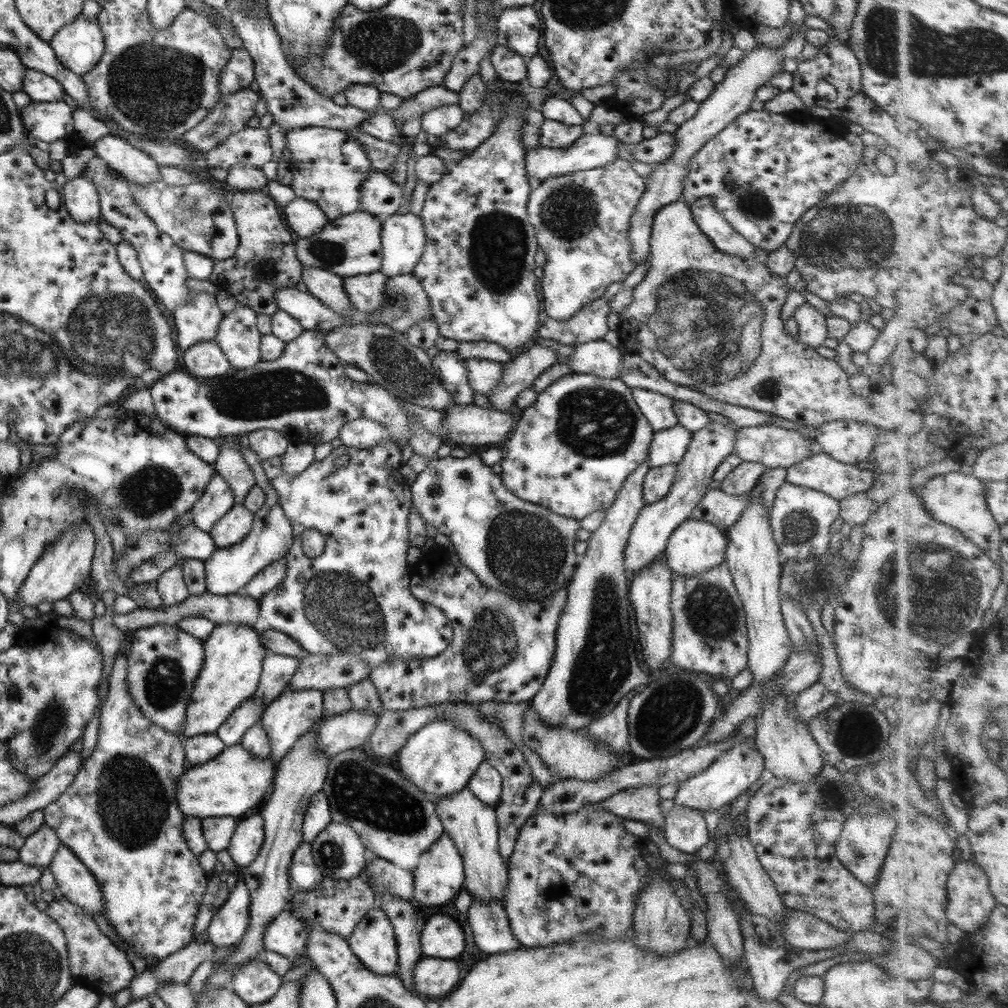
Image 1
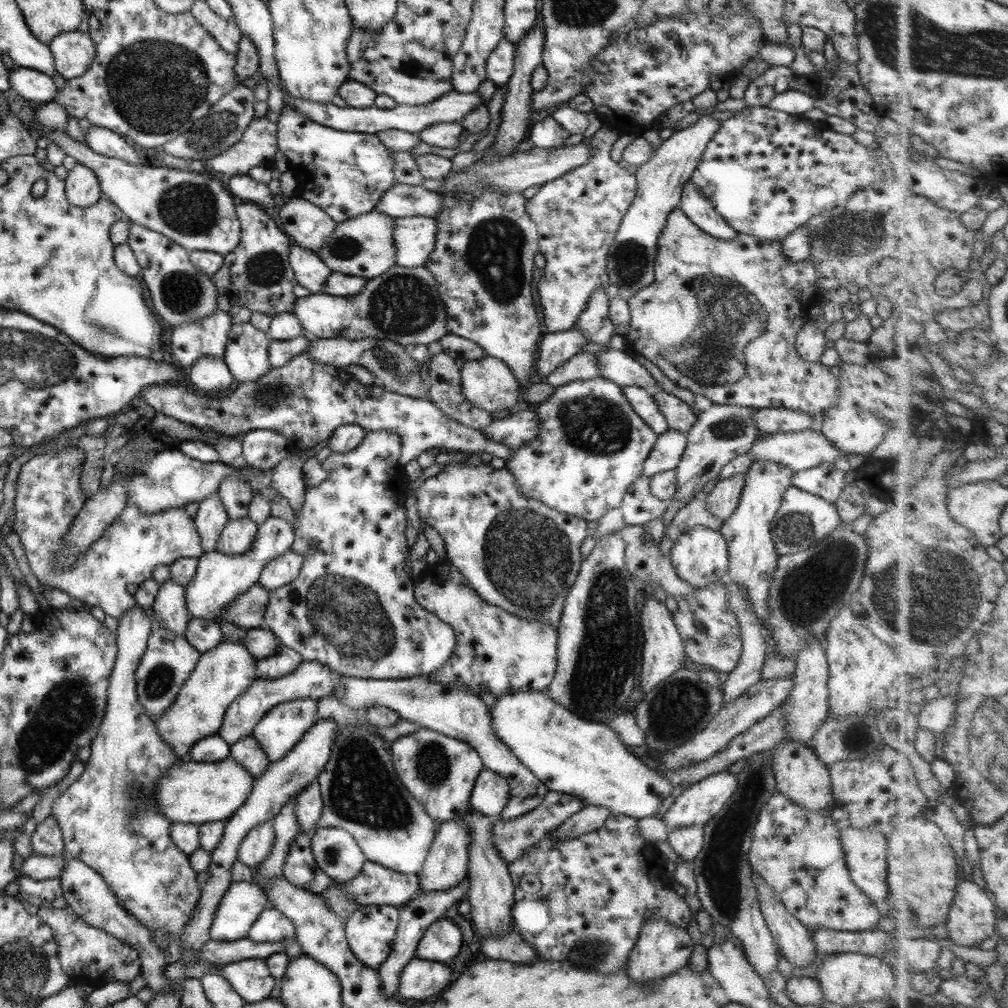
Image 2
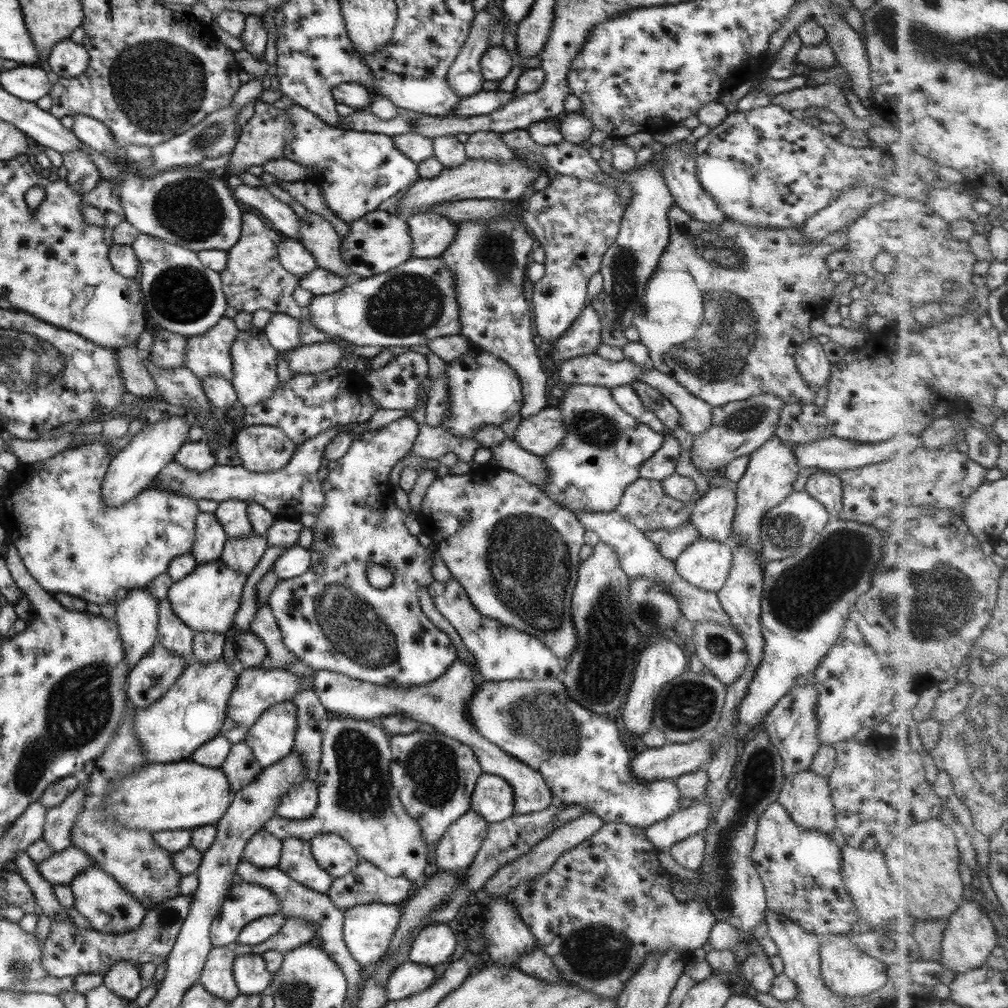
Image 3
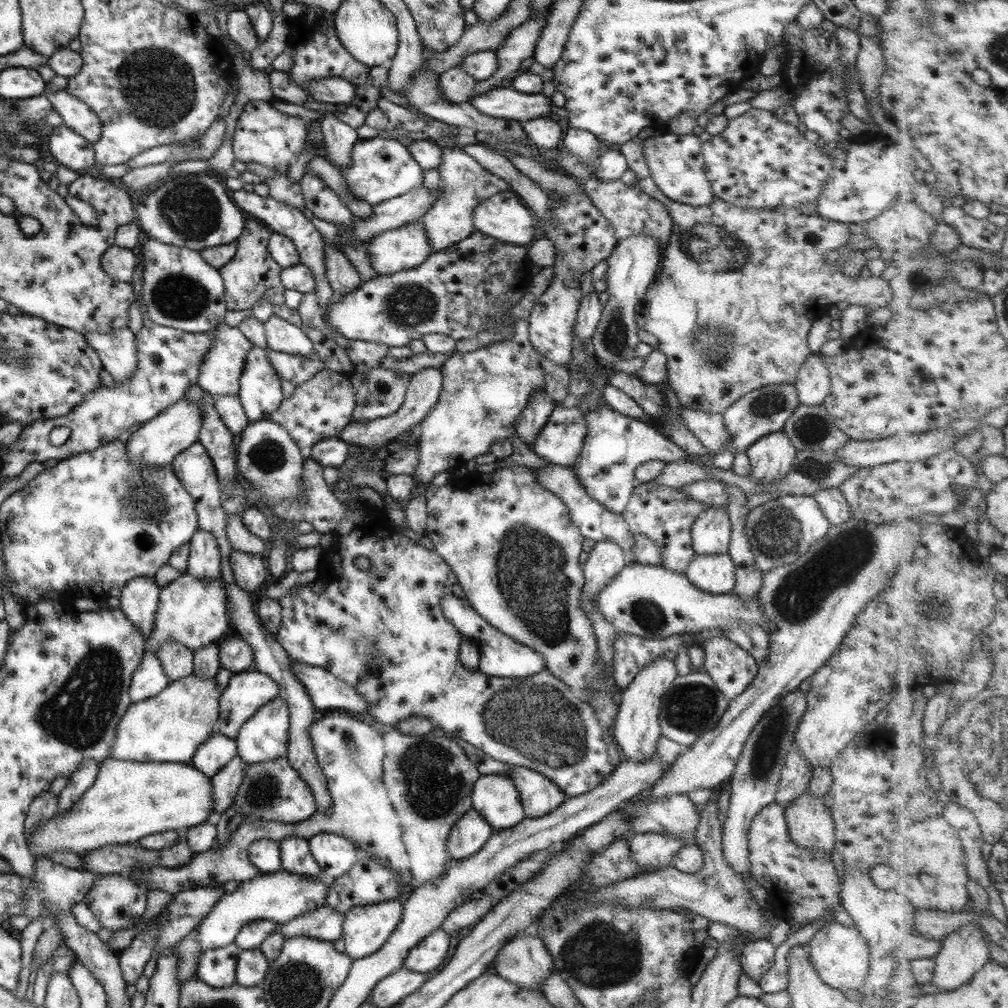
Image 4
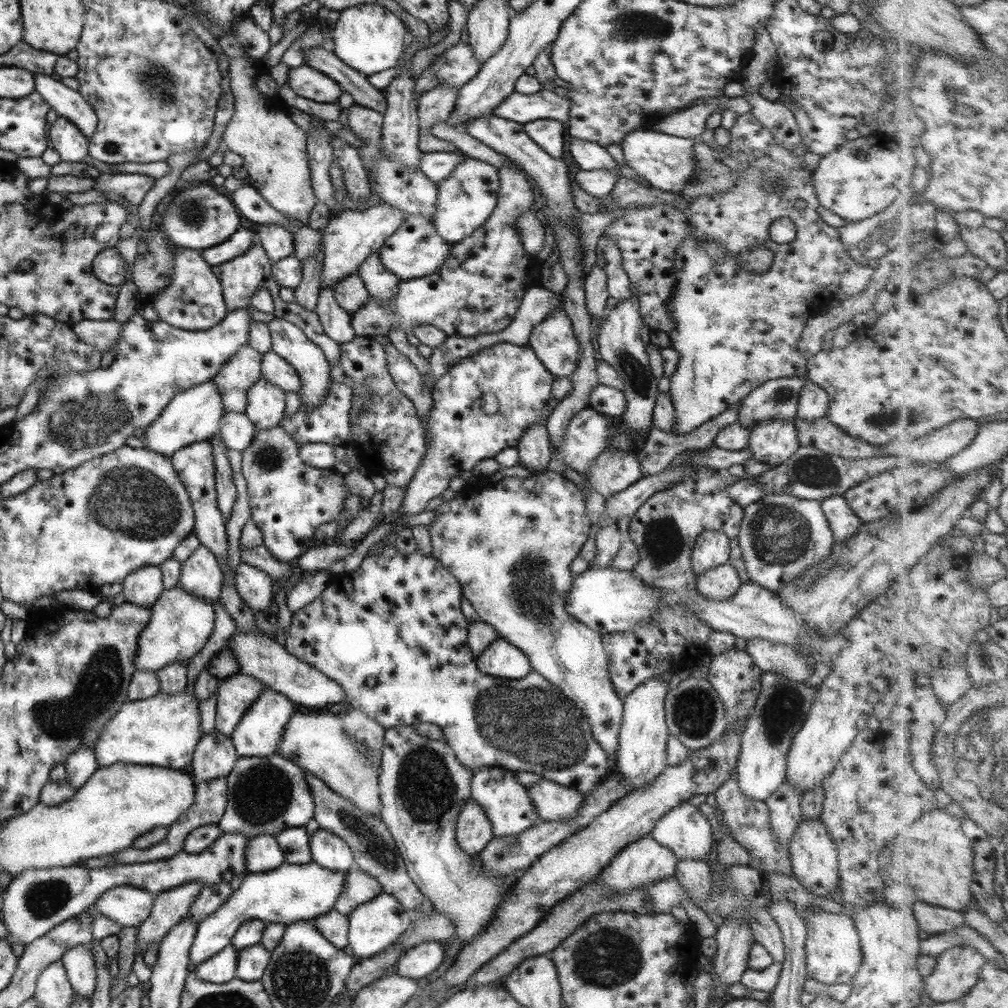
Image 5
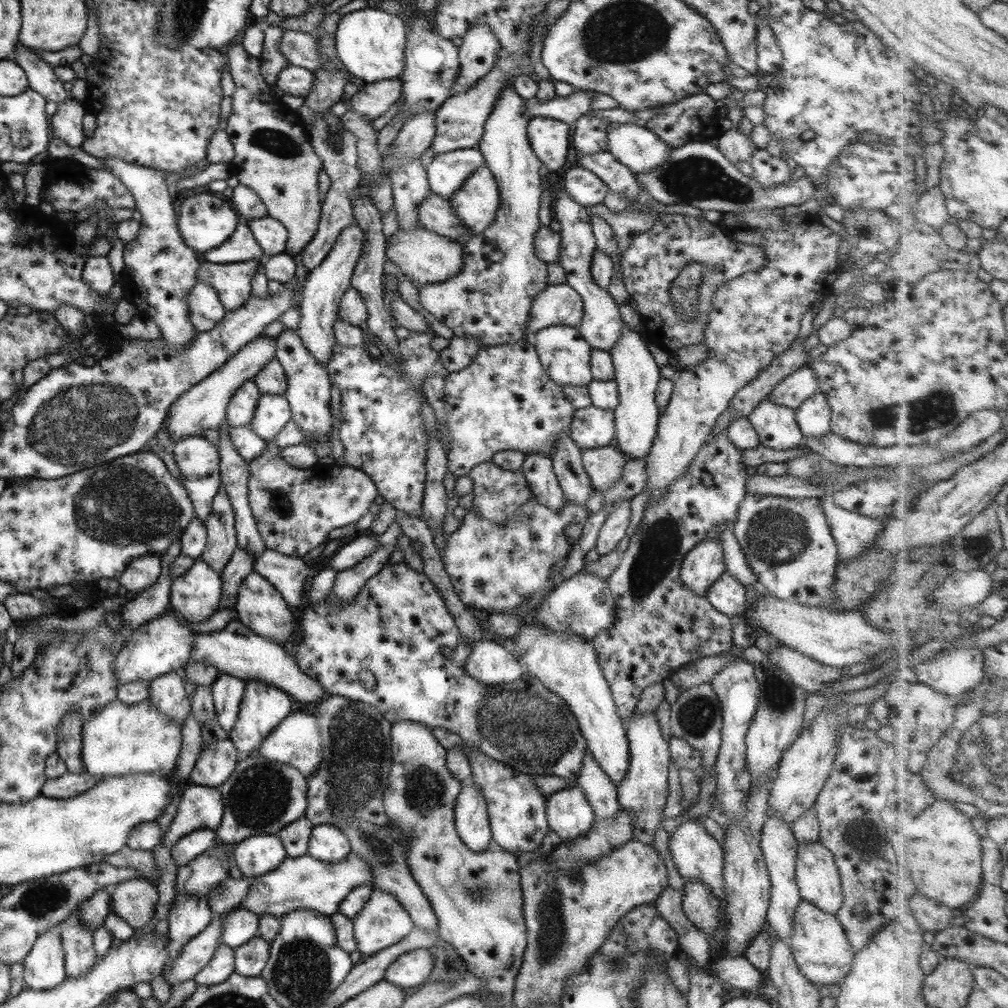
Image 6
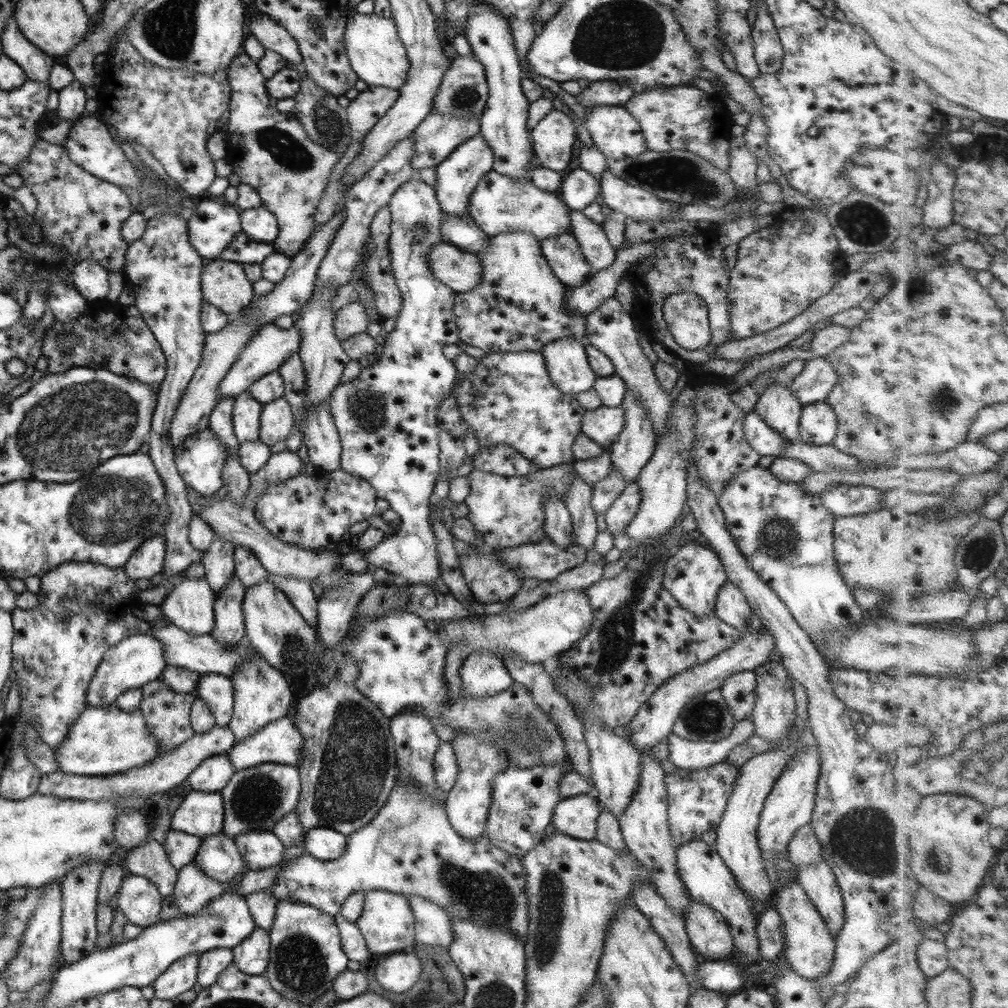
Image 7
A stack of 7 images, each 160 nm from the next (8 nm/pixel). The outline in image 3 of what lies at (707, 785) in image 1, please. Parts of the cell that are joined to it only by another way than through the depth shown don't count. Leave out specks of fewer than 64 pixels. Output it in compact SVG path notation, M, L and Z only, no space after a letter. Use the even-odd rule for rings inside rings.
M703 796L693 800L691 807L678 808L667 819L644 828L645 838L658 851L667 851L677 841L703 833L709 823L709 799Z

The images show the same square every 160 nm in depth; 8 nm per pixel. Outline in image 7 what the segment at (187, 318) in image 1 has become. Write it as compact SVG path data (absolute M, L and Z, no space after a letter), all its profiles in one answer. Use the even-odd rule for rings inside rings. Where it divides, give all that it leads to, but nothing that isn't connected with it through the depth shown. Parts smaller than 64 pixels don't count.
M247 391L235 396L231 422L238 445L246 440L249 442L258 440L261 407L262 404L259 404Z

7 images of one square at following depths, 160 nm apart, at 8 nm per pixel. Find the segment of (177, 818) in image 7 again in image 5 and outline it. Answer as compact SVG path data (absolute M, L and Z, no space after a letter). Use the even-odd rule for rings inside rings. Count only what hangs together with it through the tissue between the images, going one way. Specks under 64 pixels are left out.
M217 778L215 780L207 780L201 783L196 783L195 794L193 794L193 804L190 805L182 815L179 815L178 820L175 820L171 826L167 827L167 835L163 838L163 842L157 845L150 846L146 849L135 850L132 846L120 850L117 854L111 855L117 865L160 861L181 851L182 842L187 834L195 828L202 825L218 825L221 815L224 813L225 805L227 804L227 782L225 778Z

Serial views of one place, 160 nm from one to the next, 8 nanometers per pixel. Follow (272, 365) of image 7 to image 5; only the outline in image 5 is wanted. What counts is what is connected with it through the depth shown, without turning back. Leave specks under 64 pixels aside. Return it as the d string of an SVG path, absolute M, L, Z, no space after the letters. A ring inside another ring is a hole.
M207 381L173 396L165 405L161 415L157 416L147 429L142 430L144 437L140 439L144 445L143 448L167 457L185 445L210 440L219 429L219 421L223 417L224 410L220 392L214 386L216 384L213 381Z

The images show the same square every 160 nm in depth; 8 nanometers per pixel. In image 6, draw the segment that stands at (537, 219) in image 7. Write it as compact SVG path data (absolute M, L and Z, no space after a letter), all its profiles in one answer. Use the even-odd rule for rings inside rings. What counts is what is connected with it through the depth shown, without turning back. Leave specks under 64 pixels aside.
M483 165L471 172L449 202L456 219L471 236L489 228L500 203L498 186L491 171Z

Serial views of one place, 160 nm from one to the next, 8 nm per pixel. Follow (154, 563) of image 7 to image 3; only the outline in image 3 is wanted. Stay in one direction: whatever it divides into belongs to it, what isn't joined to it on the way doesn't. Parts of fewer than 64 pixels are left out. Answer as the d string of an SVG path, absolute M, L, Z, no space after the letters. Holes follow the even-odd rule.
M131 589L126 591L121 603L115 604L115 622L121 635L122 647L125 652L125 660L129 669L156 643L158 623L158 600L153 598L143 589Z

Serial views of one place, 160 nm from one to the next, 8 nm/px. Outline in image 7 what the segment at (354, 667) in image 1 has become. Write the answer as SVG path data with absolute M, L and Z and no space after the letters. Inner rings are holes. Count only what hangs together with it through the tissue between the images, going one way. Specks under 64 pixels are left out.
M220 674L200 675L193 694L210 710L214 724L225 727L232 715L233 689L230 677Z

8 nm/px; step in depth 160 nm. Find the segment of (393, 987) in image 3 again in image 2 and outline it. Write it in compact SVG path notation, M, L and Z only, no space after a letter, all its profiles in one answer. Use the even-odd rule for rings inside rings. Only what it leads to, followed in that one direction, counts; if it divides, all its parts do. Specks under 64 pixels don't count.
M413 957L399 973L395 997L404 1002L421 1003L431 1001L451 984L449 968L444 963L419 960Z

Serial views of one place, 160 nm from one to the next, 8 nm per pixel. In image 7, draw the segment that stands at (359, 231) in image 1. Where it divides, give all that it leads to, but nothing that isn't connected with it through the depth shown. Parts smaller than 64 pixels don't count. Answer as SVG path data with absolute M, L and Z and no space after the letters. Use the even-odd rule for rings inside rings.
M443 242L435 244L428 252L428 265L433 273L433 278L439 280L440 284L449 288L454 294L473 290L477 287L477 281L481 277L482 266L476 254L463 252L453 245Z

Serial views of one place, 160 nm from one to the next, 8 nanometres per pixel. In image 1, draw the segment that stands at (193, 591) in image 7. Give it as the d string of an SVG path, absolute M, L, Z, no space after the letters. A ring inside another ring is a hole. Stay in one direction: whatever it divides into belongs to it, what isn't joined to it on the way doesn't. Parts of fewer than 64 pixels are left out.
M216 472L208 480L202 495L190 508L191 523L209 533L213 525L234 505L228 484Z

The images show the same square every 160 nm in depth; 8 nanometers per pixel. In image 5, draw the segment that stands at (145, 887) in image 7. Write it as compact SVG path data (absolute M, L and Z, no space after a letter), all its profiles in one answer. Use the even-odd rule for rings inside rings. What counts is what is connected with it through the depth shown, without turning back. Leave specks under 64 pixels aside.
M116 886L101 894L93 908L122 927L138 927L149 916L154 897L140 888Z

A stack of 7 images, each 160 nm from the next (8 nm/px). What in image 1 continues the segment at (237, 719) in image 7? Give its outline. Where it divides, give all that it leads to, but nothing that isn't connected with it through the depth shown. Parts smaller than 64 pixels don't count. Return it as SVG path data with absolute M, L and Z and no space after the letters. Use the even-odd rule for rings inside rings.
M311 688L295 692L287 690L267 704L258 722L267 737L269 757L273 765L277 766L286 752L293 748L295 741L299 740L320 718L322 718L322 691L319 689Z

